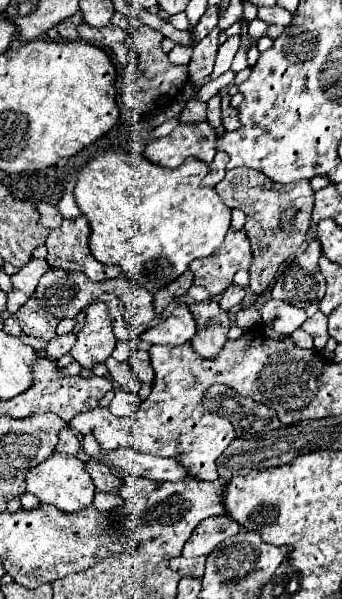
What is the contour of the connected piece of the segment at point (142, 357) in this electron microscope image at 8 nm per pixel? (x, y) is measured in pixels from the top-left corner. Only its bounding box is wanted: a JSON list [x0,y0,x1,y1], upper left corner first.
[129,349,153,385]

